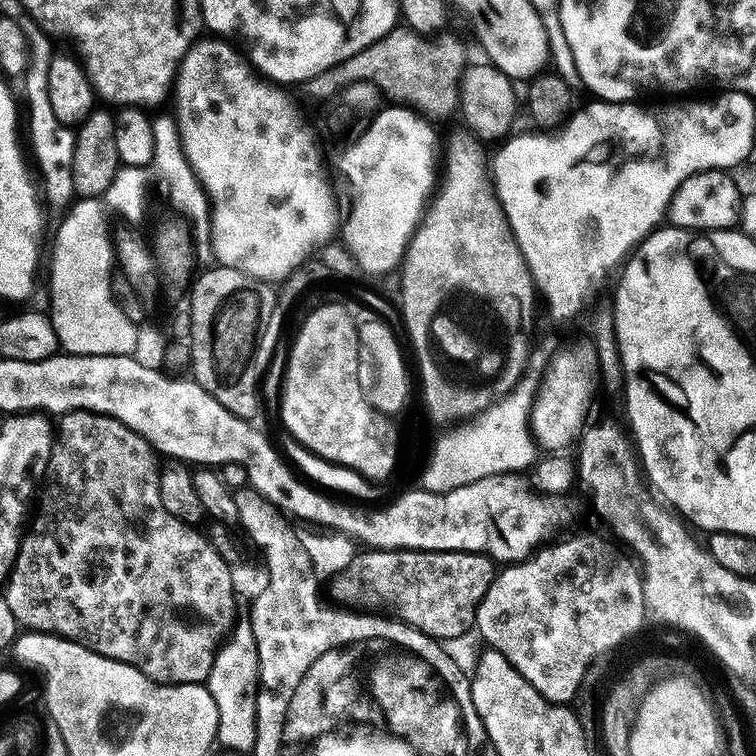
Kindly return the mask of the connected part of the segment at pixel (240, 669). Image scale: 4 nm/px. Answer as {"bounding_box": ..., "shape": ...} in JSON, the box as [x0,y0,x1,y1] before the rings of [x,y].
{"bounding_box":[206,598,260,753],"shape":[[[246,598],[237,601],[237,621],[228,640],[216,653],[214,666],[206,681],[206,687],[215,700],[219,714],[217,741],[224,745],[248,753],[256,745],[257,706],[256,694],[259,686],[260,655],[258,642],[251,619],[251,601]]]}

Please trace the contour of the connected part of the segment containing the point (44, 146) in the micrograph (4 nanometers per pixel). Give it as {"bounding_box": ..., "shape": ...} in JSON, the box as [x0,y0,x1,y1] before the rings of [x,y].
{"bounding_box":[17,14,76,216],"shape":[[[22,14],[17,17],[17,21],[23,36],[26,38],[26,45],[28,45],[28,64],[22,82],[24,82],[24,92],[28,104],[30,144],[44,178],[42,192],[47,209],[49,206],[52,213],[60,216],[69,209],[74,196],[72,164],[76,134],[71,127],[60,124],[54,118],[50,107],[48,88],[49,68],[54,59],[54,51],[52,52],[53,41],[44,29],[34,22],[32,16]]]}

